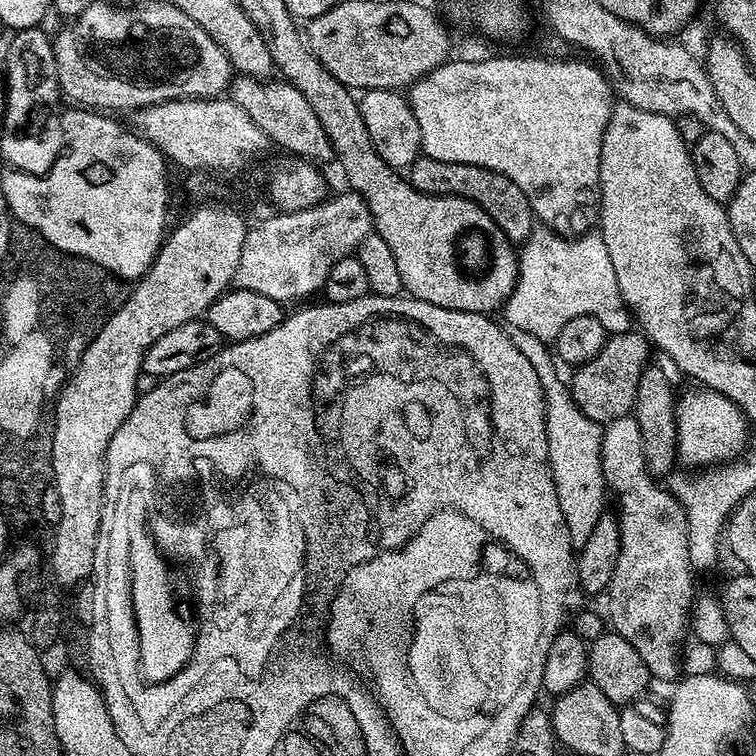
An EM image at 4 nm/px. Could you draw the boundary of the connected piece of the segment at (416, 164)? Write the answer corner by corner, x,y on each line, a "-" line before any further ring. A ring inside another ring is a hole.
421,154
406,169
406,179
419,192
431,196
461,196
474,202
482,210
486,210
490,218
494,218
496,225
510,241
525,241
534,227
532,207
526,194
522,194
522,190
518,190
518,186
514,186
514,182
506,178
506,174
498,174
486,166
474,166
466,162
442,162
438,158

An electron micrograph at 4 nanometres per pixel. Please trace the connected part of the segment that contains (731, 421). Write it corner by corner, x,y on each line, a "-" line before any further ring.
681,391
676,402
676,454
679,463
717,466
735,461
750,444
748,417
721,392
696,391
700,392

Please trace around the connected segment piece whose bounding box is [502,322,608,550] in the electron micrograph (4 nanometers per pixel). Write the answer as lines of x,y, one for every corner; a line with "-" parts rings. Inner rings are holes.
503,323
503,330
511,342
529,359
530,366
538,375
539,385
543,387
544,409
546,410
546,432
548,460
551,466
555,493
561,507
563,521
570,533
573,549
585,545
586,539
597,525
598,518
604,514
604,496
607,497
607,484
601,466
601,434
603,427
582,414
572,398
571,387
560,378
556,368
556,358
551,347
537,336

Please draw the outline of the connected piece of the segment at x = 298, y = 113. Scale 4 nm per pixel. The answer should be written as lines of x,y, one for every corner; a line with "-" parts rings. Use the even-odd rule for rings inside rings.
235,75
229,85
228,96
236,105
242,106
246,114
254,119
269,141
288,151
296,158
311,160
316,164
329,162
334,158
333,148
325,131
322,130
318,116
310,107
310,102
303,97
302,92
285,80
261,81
252,76

